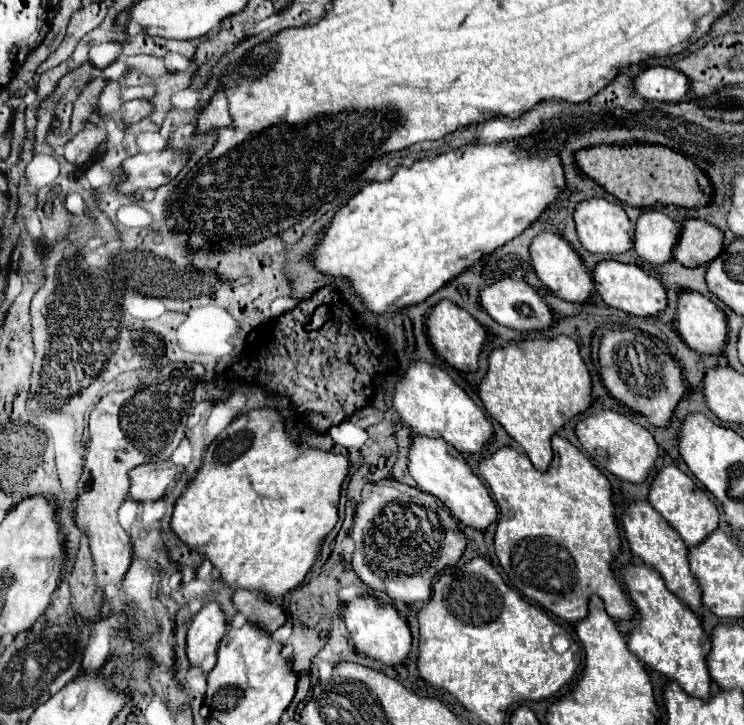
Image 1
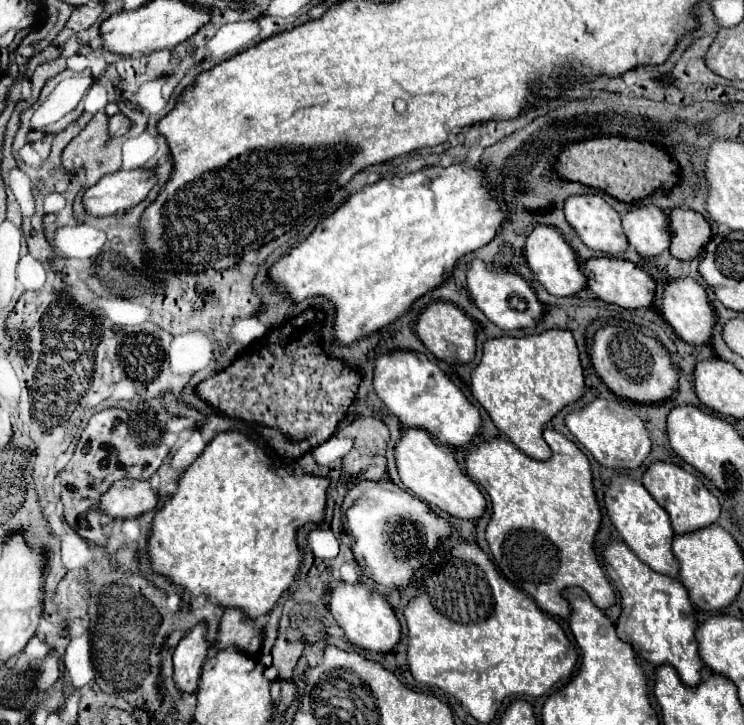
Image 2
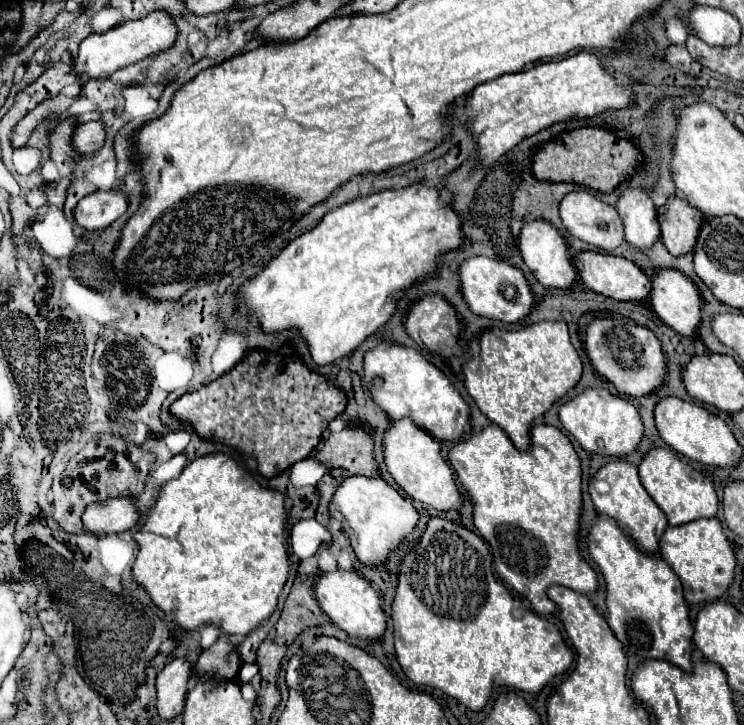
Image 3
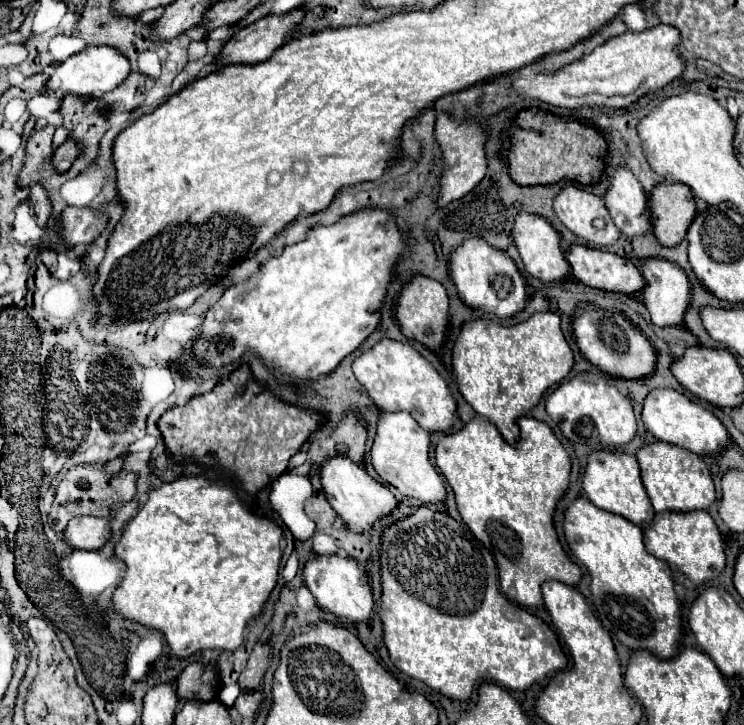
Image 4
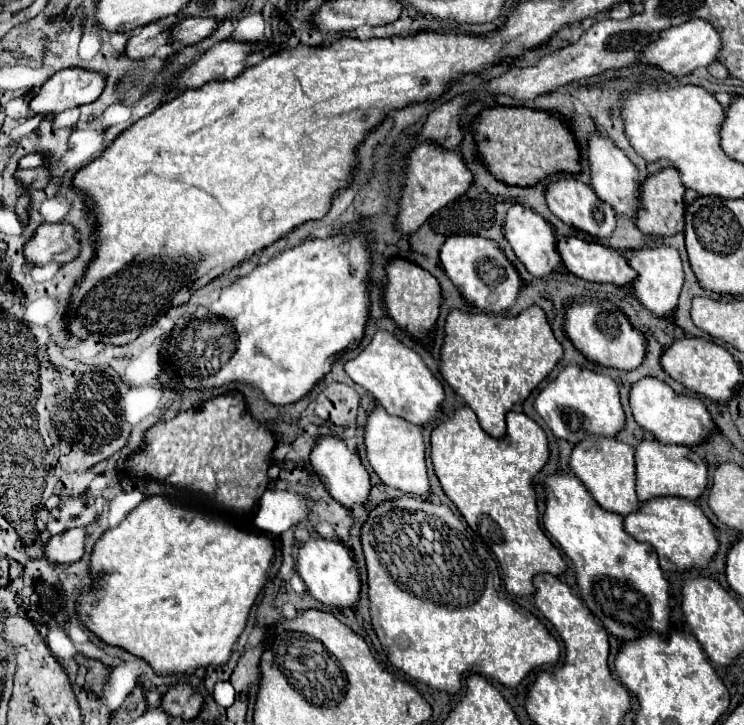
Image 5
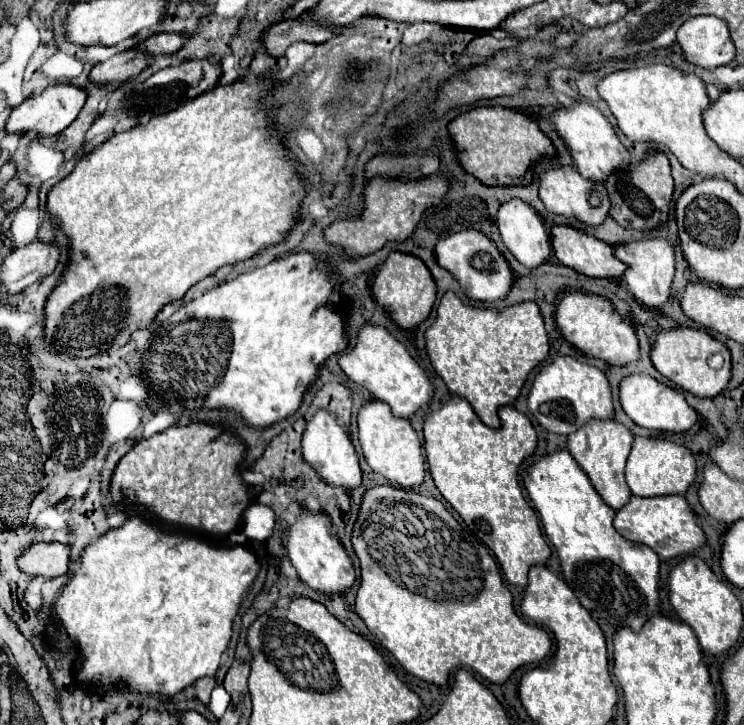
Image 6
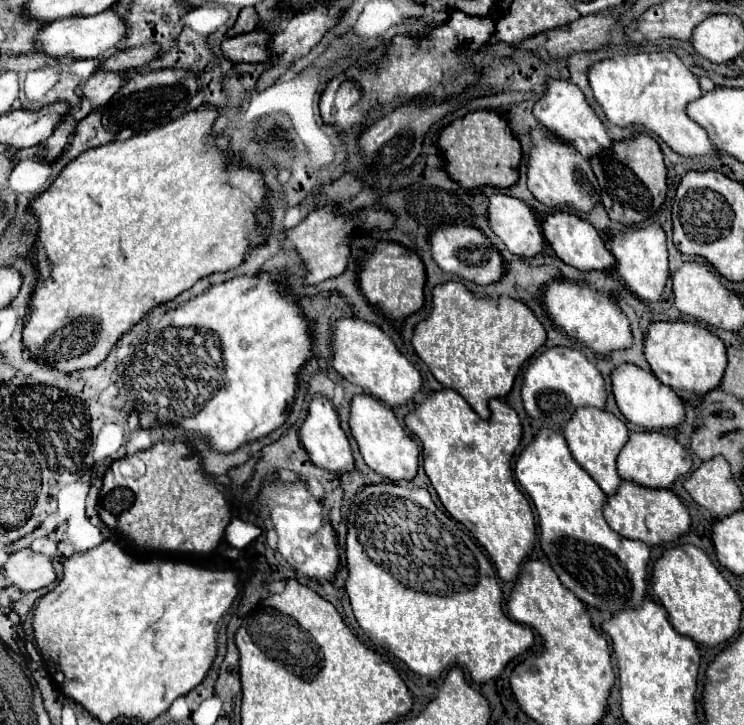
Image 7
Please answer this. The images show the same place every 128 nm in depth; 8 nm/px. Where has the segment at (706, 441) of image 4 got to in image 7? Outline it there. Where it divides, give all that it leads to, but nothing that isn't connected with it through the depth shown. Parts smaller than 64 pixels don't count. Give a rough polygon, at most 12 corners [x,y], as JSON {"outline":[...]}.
{"outline":[[636,364],[612,370],[616,406],[648,430],[678,426],[682,400]]}

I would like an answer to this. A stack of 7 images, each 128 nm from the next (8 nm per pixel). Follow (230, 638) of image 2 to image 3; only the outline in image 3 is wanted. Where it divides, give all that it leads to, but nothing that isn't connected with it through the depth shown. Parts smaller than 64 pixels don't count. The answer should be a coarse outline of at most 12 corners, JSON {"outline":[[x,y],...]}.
{"outline":[[226,636],[204,650],[194,674],[232,680],[240,670]]}

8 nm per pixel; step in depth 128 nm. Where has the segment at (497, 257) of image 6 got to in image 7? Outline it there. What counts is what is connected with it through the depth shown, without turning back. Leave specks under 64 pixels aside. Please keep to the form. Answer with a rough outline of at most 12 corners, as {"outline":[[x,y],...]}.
{"outline":[[472,226],[430,234],[434,262],[474,284],[500,280],[504,260]]}

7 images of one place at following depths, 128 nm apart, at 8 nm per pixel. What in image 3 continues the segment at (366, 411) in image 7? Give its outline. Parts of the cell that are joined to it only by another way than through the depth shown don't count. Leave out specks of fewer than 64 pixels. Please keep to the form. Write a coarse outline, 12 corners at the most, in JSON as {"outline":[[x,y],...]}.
{"outline":[[390,420],[384,464],[416,502],[458,510],[462,494],[440,442]]}

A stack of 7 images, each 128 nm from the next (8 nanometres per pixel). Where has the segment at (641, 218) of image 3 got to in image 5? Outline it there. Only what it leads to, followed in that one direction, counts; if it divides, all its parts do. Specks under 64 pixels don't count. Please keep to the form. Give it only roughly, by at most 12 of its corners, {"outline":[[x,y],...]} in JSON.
{"outline":[[596,130],[586,152],[600,200],[634,220],[640,190],[630,158]]}

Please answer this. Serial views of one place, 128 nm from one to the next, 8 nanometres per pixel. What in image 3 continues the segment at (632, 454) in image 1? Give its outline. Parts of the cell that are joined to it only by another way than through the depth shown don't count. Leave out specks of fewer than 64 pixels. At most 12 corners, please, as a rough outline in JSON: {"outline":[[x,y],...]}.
{"outline":[[606,388],[558,408],[584,450],[630,454],[644,432],[636,408]]}

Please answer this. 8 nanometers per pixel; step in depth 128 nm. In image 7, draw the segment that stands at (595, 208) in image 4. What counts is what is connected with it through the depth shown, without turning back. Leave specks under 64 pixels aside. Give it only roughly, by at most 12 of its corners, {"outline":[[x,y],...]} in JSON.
{"outline":[[546,126],[532,128],[526,174],[550,208],[590,212],[590,162]]}

